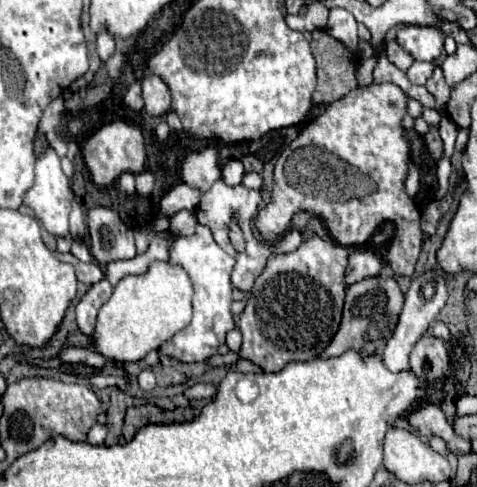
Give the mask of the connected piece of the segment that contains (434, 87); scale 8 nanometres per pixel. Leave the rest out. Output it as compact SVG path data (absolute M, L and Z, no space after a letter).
M438 65L434 67L434 75L428 79L426 87L428 87L428 91L436 97L436 109L438 109L438 111L444 111L446 101L448 101L448 97L450 97L450 87L446 85L444 75L442 75L442 69L440 69Z

